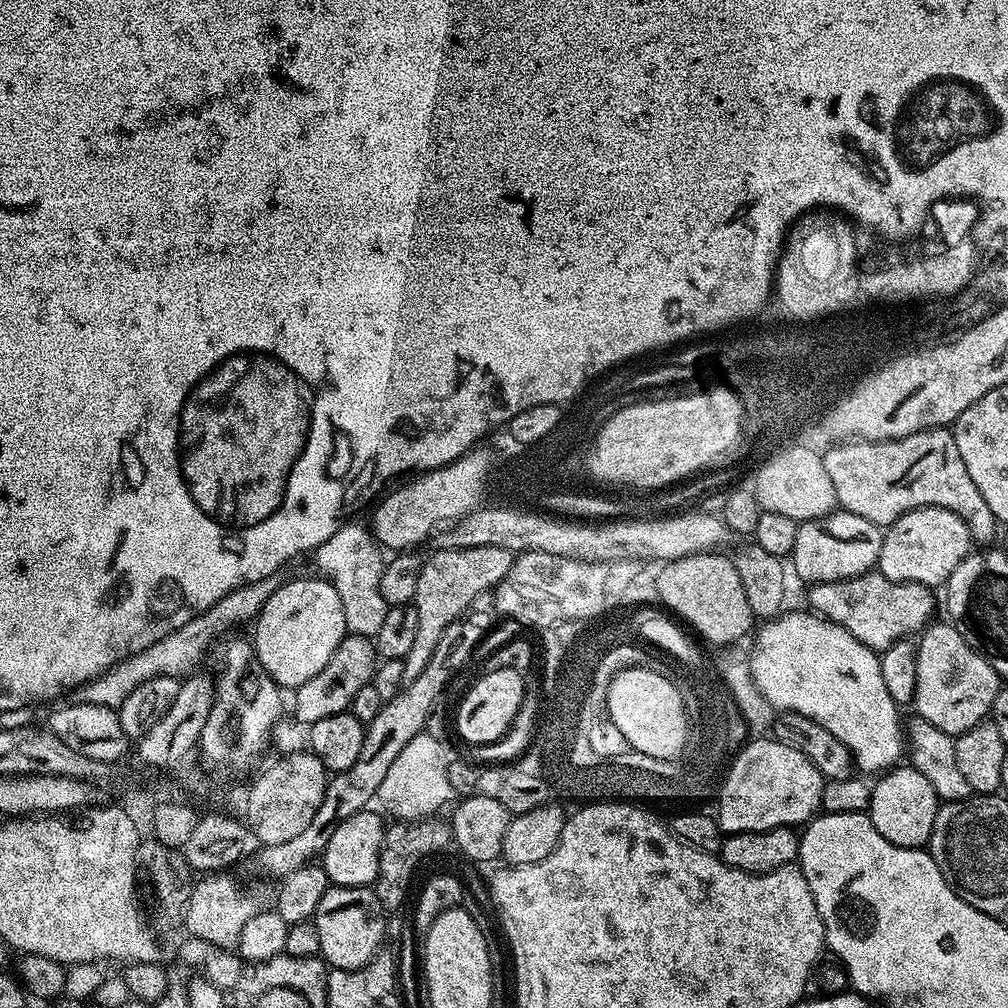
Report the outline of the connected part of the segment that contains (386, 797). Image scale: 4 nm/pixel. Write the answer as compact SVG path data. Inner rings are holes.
M428 730L420 732L414 738L410 738L406 746L402 746L386 778L382 778L382 786L378 786L376 791L376 800L381 804L379 807L397 821L407 822L431 817L448 799L453 799L454 793L448 773L449 757L444 757L443 746L431 736L430 732Z

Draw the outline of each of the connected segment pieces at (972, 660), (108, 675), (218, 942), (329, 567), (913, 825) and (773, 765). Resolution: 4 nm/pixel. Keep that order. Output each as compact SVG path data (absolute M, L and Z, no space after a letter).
M929 623L918 636L918 682L914 712L930 722L930 726L938 726L938 730L955 738L978 726L991 713L1002 681L994 666L990 666L990 662L981 652L970 647L966 638L958 634L952 623L936 623Z
M288 566L277 567L276 572L266 578L258 578L258 582L250 582L246 586L226 594L226 598L222 598L217 604L210 606L210 610L190 618L190 622L186 622L186 626L178 626L176 630L166 634L166 638L158 638L158 642L154 642L154 646L146 646L146 650L138 650L138 654L119 660L114 666L110 666L105 672L101 672L100 675L89 680L79 689L79 699L85 704L119 709L120 704L130 696L132 691L150 678L158 676L187 677L195 669L192 667L199 662L210 642L227 628L234 624L240 624L243 620L251 621L259 614L262 606L266 606L270 594L274 594L274 590L282 590L282 586L286 586L288 581L293 579L294 572L291 572L292 570Z
M221 870L197 879L193 883L190 902L182 921L191 937L210 942L226 951L235 949L243 927L260 911L255 894L246 890L243 882L232 874L234 873Z
M346 522L314 553L316 568L323 579L329 581L338 590L338 598L342 598L342 610L346 614L346 626L352 634L363 634L374 638L378 634L382 621L386 618L386 610L390 607L382 596L380 583L386 563L385 553L381 545L376 543L375 536L367 527L357 522Z
M897 766L885 771L877 780L880 781L871 785L872 800L866 813L874 822L874 830L878 830L886 842L894 842L899 848L924 848L942 803L926 774L911 766Z
M749 739L737 753L736 772L728 780L728 788L722 794L722 810L720 819L726 826L736 826L739 832L761 832L771 828L786 828L789 826L807 825L821 811L820 799L824 789L825 778L794 746L786 746L781 740Z

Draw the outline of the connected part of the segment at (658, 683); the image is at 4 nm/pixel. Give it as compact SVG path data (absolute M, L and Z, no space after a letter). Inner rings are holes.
M631 666L622 669L609 684L608 717L632 744L652 755L672 755L684 735L684 718L688 715L686 696L676 689L672 680L667 680L652 668Z

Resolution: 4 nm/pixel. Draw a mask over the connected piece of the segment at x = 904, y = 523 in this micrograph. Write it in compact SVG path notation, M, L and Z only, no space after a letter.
M915 508L887 525L878 570L883 576L899 584L925 584L927 588L936 590L939 589L939 584L940 587L947 585L950 574L958 570L958 566L969 556L973 548L972 531L963 517L945 508Z

